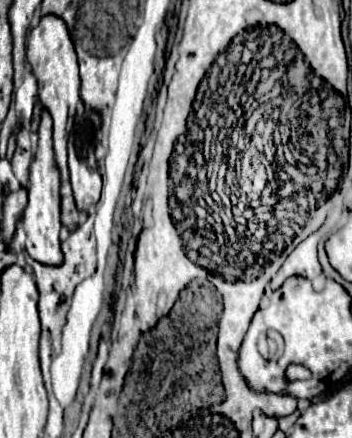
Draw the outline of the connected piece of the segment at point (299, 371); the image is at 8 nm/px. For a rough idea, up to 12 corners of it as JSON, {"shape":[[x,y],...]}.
{"shape":[[290,365],[286,378],[290,381],[311,378],[302,365]]}

